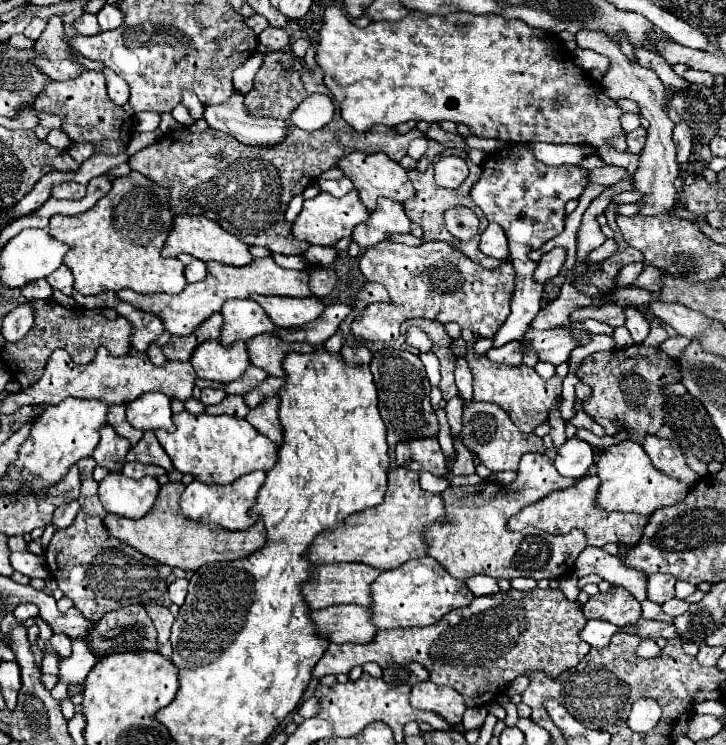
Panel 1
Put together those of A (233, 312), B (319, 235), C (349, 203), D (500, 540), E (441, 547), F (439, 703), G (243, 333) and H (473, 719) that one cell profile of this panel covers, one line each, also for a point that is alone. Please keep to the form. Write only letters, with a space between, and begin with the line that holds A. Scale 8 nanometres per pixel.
A G
B C
D E
F
H

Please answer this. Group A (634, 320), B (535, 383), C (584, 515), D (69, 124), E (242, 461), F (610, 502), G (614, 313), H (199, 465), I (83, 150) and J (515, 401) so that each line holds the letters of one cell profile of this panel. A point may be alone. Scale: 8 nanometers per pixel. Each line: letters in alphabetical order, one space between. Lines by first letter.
A
B J
C
D
E H
F
G
I

